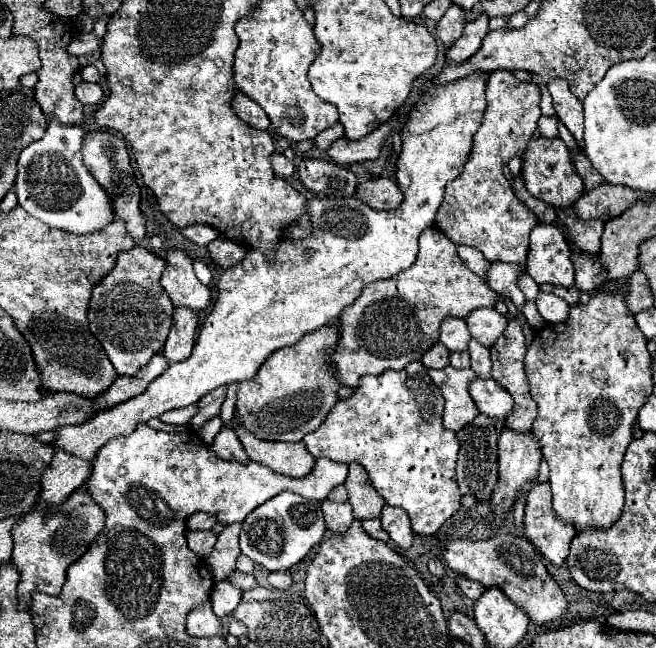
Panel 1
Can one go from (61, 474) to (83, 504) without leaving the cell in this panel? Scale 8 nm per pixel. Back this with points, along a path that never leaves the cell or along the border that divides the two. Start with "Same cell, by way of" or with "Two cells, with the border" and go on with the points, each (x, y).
Two cells, with the border (41, 506), (58, 506), (59, 504), (62, 504), (75, 490), (77, 490), (77, 488), (80, 488), (81, 486), (83, 486), (83, 484), (86, 484)

